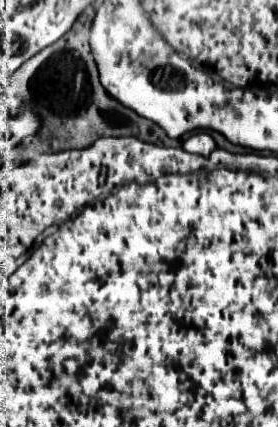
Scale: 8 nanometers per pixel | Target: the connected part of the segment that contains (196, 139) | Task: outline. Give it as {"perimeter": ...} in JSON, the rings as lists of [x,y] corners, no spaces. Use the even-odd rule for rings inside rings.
{"perimeter":[[[197,132],[183,142],[183,150],[193,152],[193,154],[201,154],[201,156],[209,156],[213,152],[213,148],[215,148],[215,140],[205,132]]]}

